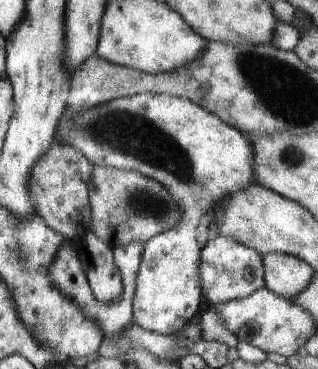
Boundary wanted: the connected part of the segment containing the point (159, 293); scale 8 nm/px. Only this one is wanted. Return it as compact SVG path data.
M137 93L131 96L125 95L123 97L113 99L112 101L92 106L90 109L85 109L84 111L77 113L74 116L74 119L70 119L68 114L64 111L58 120L58 126L54 132L54 140L55 143L60 141L61 145L65 145L79 151L94 167L109 167L124 171L137 171L147 178L160 182L161 185L166 186L170 190L170 193L175 199L176 205L180 208L182 218L175 229L169 229L160 235L155 235L146 242L132 296L132 317L135 323L149 332L162 335L173 335L189 323L197 314L199 314L201 309L204 307L202 302L202 290L200 287L200 254L202 253L203 247L207 244L207 241L218 236L218 226L214 220L218 202L222 201L225 197L228 197L235 191L239 192L241 189L244 189L249 185L258 184L254 180L254 175L252 174L254 159L252 158L253 154L248 137L240 130L237 130L235 127L229 126L226 122L223 122L218 116L211 114L211 112L209 112L206 108L191 102L189 99L184 99L183 97L175 95L166 95L163 93Z

